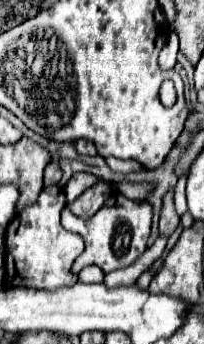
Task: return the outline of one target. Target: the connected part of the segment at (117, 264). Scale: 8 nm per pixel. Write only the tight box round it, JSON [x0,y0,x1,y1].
[61,193,153,275]

